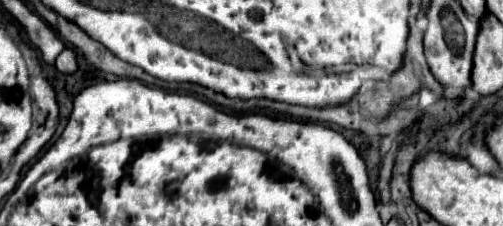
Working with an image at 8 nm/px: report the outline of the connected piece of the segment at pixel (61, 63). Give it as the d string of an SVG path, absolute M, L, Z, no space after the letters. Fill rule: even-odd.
M64 49L60 55L58 55L58 59L56 59L56 69L60 71L60 73L74 73L76 69L78 69L78 65L76 65L76 53L74 53L74 49Z

